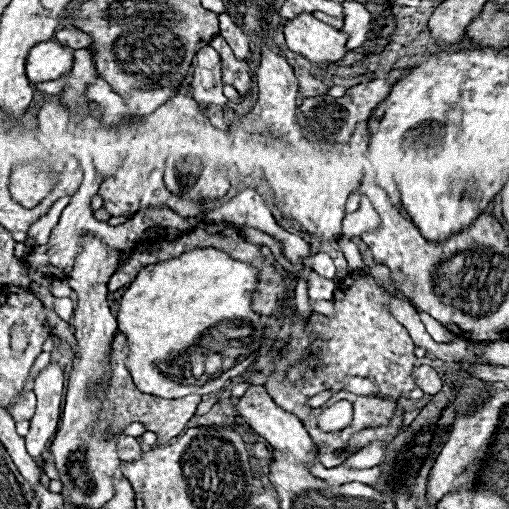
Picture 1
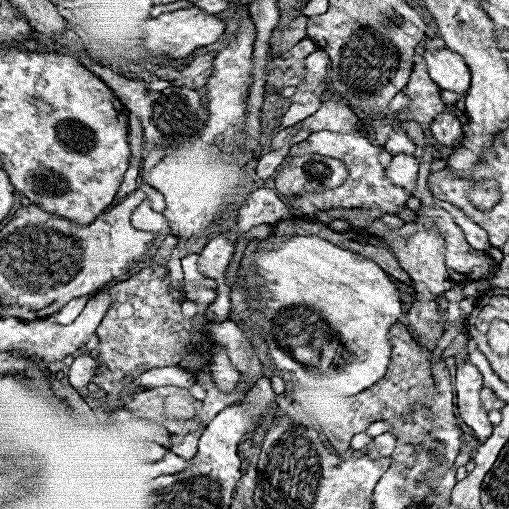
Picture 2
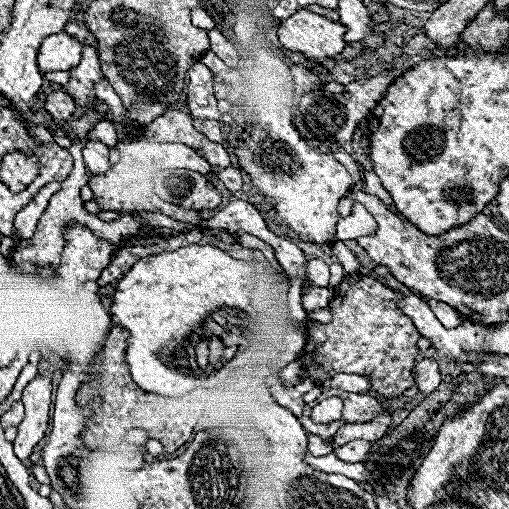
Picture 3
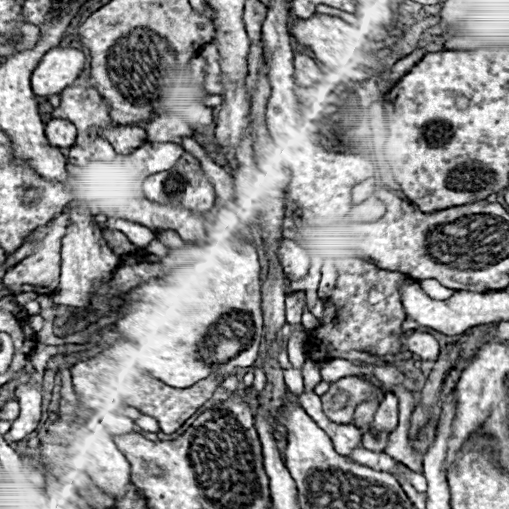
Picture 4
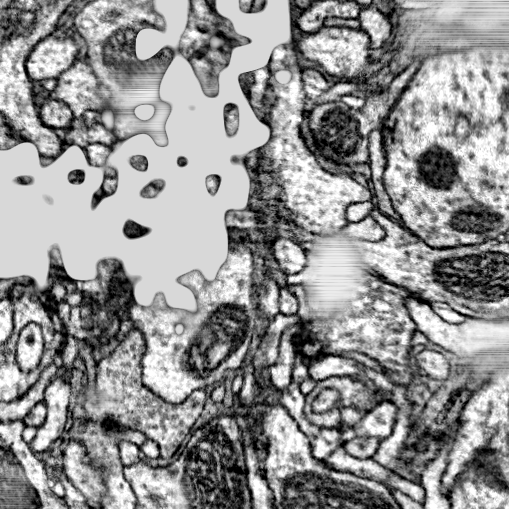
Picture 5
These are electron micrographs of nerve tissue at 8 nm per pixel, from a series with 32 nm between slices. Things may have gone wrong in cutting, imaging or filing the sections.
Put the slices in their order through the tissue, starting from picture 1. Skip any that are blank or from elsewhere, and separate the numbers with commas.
1, 3, 2, 5, 4

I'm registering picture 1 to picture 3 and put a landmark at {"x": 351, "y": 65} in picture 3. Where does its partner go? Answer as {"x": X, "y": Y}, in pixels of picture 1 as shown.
{"x": 355, "y": 70}

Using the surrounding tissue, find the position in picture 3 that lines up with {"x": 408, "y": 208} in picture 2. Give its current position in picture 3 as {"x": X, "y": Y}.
{"x": 92, "y": 199}

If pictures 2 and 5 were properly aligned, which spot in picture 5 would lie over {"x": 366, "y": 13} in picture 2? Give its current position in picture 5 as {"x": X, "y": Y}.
{"x": 144, "y": 11}

